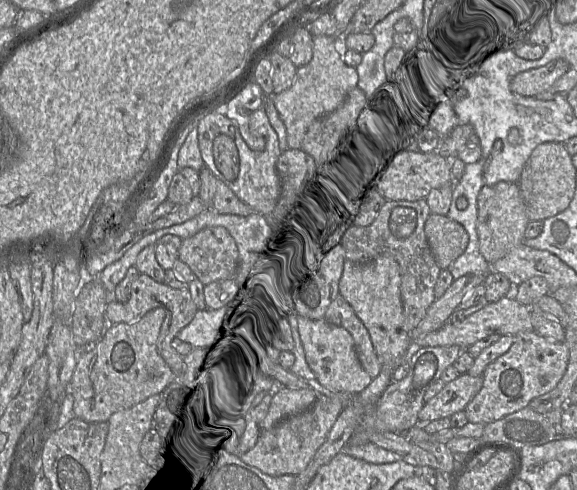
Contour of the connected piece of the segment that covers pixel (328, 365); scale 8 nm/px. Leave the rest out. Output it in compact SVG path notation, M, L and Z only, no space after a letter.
M300 316L300 334L307 364L321 385L330 390L359 394L372 382L373 378L365 371L358 359L353 337L346 329L326 319Z

